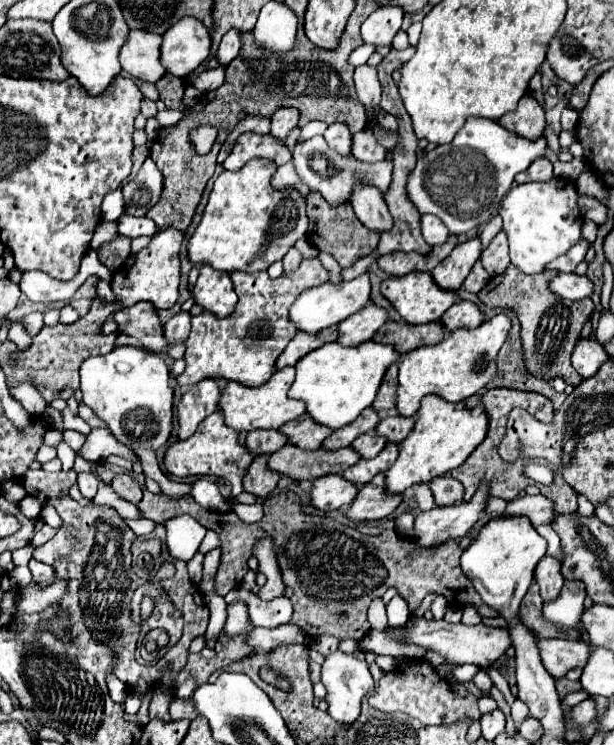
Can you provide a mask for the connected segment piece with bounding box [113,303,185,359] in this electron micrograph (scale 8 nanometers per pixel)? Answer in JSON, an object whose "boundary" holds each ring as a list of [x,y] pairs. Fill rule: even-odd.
{"boundary":[[[137,303],[133,307],[123,307],[113,313],[113,319],[119,325],[121,333],[133,335],[139,343],[155,353],[167,353],[173,359],[185,355],[185,343],[169,343],[163,335],[163,325],[153,303]]]}

